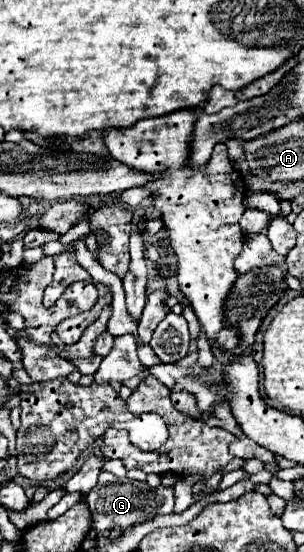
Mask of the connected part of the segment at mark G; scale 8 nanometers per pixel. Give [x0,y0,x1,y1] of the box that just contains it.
[86,471,174,533]

